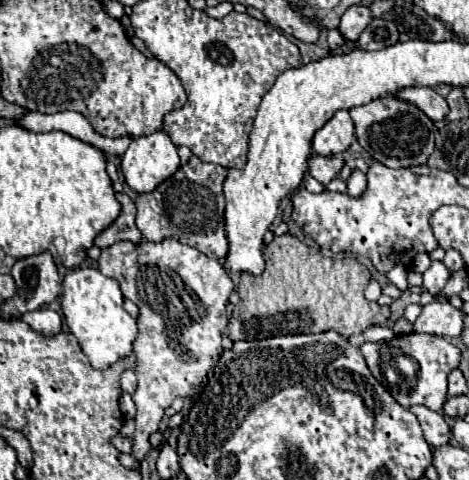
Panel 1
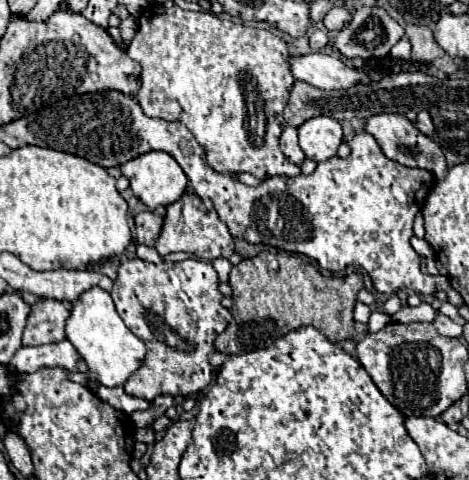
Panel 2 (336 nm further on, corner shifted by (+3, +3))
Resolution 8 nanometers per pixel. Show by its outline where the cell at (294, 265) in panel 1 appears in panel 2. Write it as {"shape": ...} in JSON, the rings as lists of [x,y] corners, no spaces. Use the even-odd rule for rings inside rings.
{"shape":[[[262,251],[232,267],[230,287],[234,299],[230,311],[236,323],[230,323],[214,341],[216,349],[222,353],[236,355],[268,347],[278,337],[304,325],[316,327],[334,343],[354,335],[354,305],[356,295],[362,289],[362,273],[324,277],[300,255],[286,251],[272,255]],[[270,259],[278,261],[278,269],[268,269]]]}

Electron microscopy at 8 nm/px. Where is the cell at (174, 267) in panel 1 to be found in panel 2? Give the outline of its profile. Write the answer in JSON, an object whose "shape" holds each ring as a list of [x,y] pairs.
{"shape":[[[144,259],[122,261],[110,295],[128,329],[146,343],[142,367],[124,385],[128,395],[146,401],[158,395],[186,397],[210,383],[212,365],[208,357],[214,353],[214,339],[232,321],[230,311],[220,305],[218,283],[212,263],[198,259],[160,265]]]}

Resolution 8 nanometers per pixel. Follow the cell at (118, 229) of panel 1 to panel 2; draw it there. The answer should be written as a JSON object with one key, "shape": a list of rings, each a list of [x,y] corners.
{"shape":[[[142,211],[134,217],[134,223],[136,223],[136,241],[154,247],[158,233],[162,229],[162,215],[156,215],[154,211]]]}

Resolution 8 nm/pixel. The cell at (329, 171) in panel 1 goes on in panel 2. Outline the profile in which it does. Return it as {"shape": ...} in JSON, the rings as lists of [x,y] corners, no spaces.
{"shape":[[[284,127],[282,137],[280,137],[280,149],[286,155],[286,159],[294,165],[300,165],[306,159],[304,151],[298,145],[298,129],[296,127]]]}

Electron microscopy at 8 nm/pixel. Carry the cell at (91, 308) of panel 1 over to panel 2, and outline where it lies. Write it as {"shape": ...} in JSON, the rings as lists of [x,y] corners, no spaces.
{"shape":[[[90,287],[72,303],[70,317],[66,321],[66,339],[76,347],[90,373],[96,375],[96,381],[106,387],[124,385],[128,377],[142,365],[146,355],[144,341],[124,325],[122,317],[116,313],[110,293],[100,287]]]}

